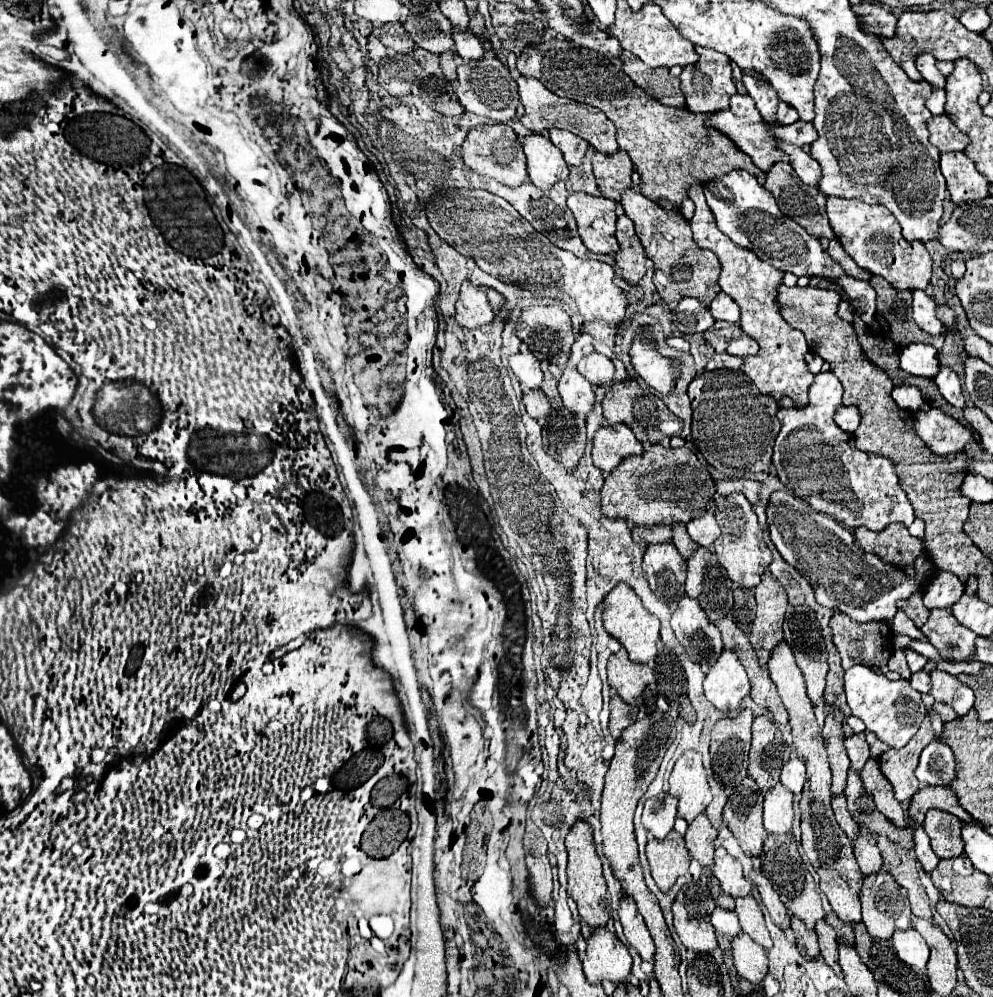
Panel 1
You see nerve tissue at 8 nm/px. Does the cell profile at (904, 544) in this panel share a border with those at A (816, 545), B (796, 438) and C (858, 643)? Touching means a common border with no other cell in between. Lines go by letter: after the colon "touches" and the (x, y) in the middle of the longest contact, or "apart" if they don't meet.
A: touches (884, 560)
B: touches (882, 528)
C: apart

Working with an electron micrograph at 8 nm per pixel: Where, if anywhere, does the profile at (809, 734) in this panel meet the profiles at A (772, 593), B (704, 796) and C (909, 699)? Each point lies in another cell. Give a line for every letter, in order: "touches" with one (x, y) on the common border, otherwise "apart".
A: touches (772, 650)
B: apart
C: apart

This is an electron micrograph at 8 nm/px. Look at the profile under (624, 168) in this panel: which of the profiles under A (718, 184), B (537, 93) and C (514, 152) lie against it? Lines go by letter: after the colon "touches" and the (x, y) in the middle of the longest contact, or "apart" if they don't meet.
A: apart
B: touches (608, 154)
C: apart

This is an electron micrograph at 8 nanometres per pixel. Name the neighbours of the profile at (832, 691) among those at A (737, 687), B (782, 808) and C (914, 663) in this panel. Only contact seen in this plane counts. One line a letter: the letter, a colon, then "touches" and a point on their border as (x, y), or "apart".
A: apart
B: apart
C: apart

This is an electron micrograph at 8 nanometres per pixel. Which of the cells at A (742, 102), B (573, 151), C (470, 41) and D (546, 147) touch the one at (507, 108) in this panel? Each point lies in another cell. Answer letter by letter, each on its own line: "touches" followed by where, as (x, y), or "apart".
A: apart
B: apart
C: touches (475, 59)
D: apart

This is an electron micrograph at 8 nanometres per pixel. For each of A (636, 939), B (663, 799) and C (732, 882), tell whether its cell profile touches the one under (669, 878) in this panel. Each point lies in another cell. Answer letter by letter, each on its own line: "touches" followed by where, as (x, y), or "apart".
A: apart
B: touches (664, 837)
C: apart

